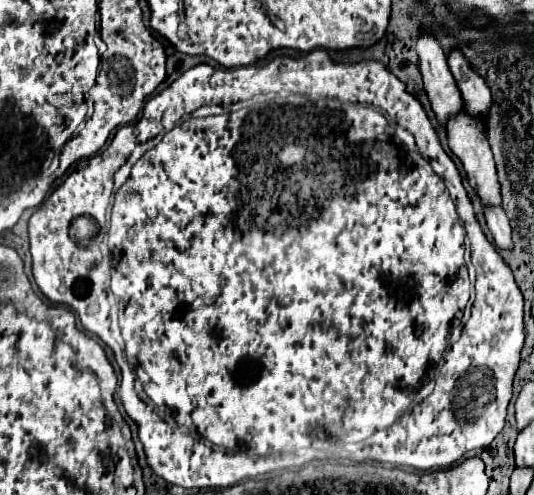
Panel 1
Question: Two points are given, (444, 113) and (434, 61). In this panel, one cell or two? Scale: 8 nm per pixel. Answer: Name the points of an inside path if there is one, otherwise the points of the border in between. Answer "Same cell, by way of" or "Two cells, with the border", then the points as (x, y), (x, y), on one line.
Same cell, by way of (440, 87)

